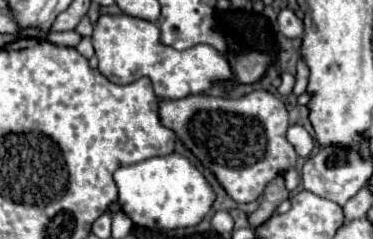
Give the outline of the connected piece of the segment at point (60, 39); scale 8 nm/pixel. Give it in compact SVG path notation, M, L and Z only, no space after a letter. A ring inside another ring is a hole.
M75 31L51 32L46 40L57 45L76 47L82 40L82 37Z

